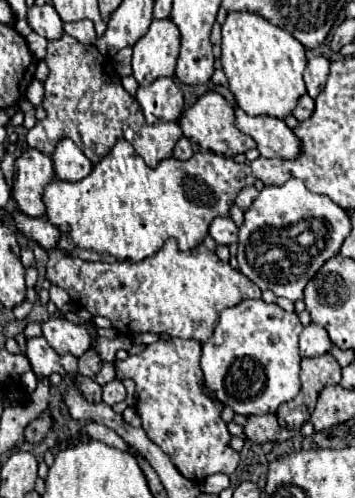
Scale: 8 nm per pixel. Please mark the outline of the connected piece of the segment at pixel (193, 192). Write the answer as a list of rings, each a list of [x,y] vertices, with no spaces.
[[[125,139],[117,141],[109,155],[105,155],[91,175],[81,181],[69,183],[55,179],[43,195],[47,217],[61,229],[59,249],[67,251],[73,257],[81,257],[85,261],[105,261],[115,263],[121,259],[143,261],[161,249],[167,237],[175,237],[181,251],[191,251],[203,243],[209,225],[215,217],[229,217],[229,209],[235,203],[235,197],[243,187],[253,185],[257,179],[249,163],[235,163],[231,157],[223,157],[211,151],[197,151],[189,161],[177,161],[173,157],[163,159],[157,167],[147,167],[143,157],[133,149],[133,145]]]

